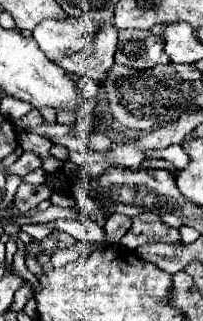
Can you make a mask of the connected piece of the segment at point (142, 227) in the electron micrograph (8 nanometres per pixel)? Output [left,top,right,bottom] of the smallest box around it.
[121,213,181,249]

